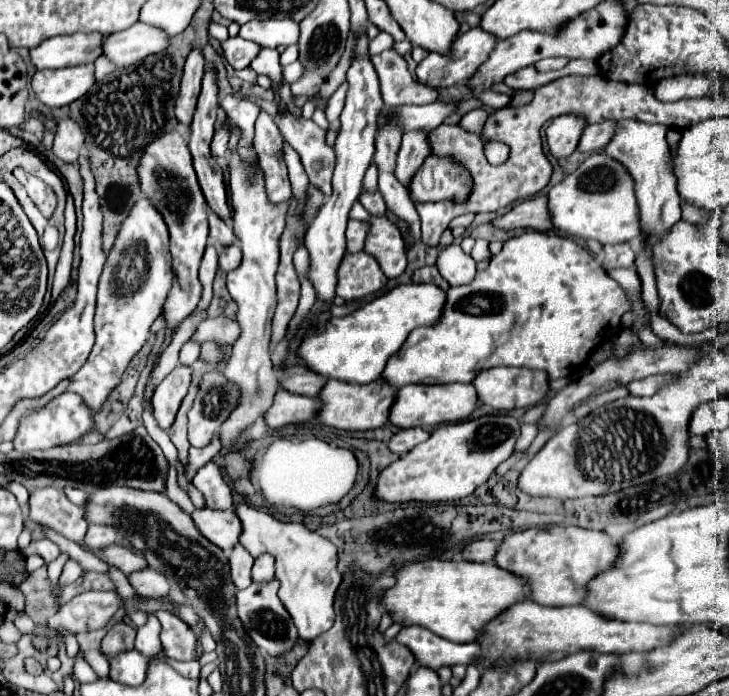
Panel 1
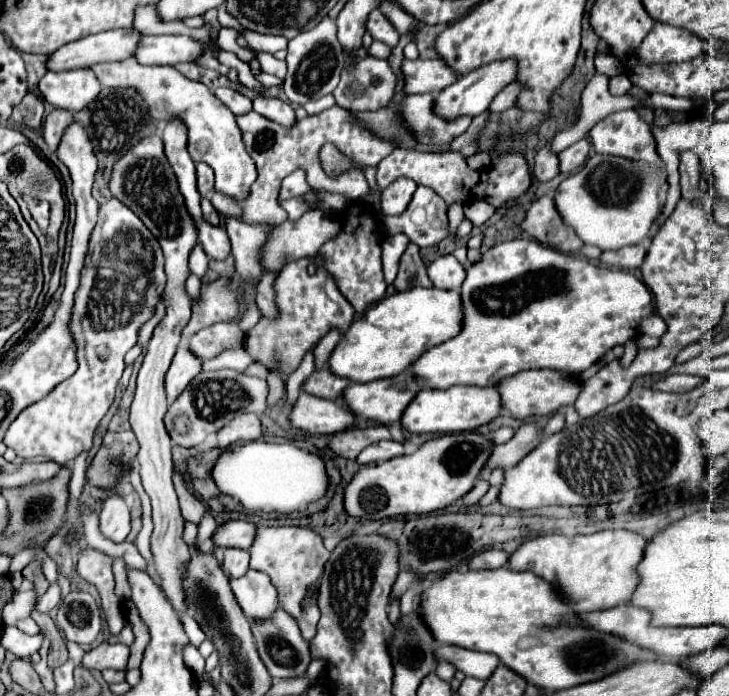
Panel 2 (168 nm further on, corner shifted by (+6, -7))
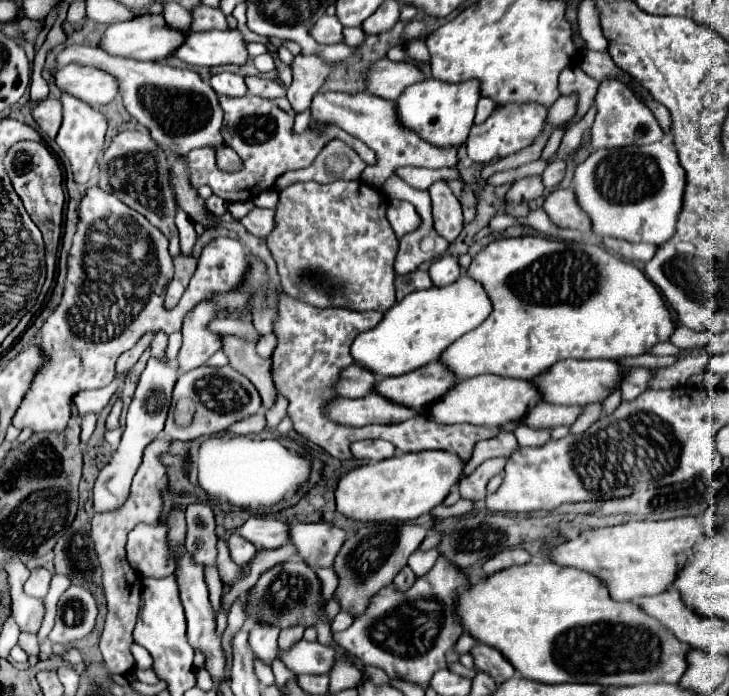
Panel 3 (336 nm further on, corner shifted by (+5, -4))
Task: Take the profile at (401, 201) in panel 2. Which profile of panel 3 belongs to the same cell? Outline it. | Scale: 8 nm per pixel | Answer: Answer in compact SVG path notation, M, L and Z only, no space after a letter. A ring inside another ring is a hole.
M398 198L390 200L386 216L388 216L388 220L390 220L390 224L392 224L392 228L394 228L398 238L402 238L404 234L412 232L420 224L420 218L418 218L414 206L410 202L398 200Z

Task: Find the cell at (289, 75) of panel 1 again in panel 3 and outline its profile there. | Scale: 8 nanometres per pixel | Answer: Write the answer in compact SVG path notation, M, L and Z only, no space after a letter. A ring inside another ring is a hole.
M201 5L191 11L193 22L190 30L195 32L206 30L230 30L226 16L220 9Z

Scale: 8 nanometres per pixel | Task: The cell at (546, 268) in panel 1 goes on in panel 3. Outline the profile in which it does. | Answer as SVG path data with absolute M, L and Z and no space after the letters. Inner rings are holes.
M522 236L522 238L504 238L504 240L496 240L490 242L486 248L482 248L472 264L466 270L466 276L470 276L472 280L476 280L478 284L482 284L482 288L486 290L486 294L490 296L492 302L492 312L490 316L472 332L468 332L466 336L460 336L454 344L450 344L446 348L446 352L442 352L442 356L438 360L442 360L442 364L446 364L456 380L462 378L472 378L478 374L498 374L498 376L506 376L506 378L518 378L518 380L532 380L534 376L542 374L544 370L548 370L552 364L566 360L566 358L576 358L576 360L610 360L610 358L618 358L618 356L636 356L636 354L644 354L646 348L654 346L656 342L666 342L674 330L674 322L670 318L670 312L658 292L658 288L632 264L626 262L614 254L608 254L606 248L592 244L592 242L564 242L564 240L548 240L542 236Z

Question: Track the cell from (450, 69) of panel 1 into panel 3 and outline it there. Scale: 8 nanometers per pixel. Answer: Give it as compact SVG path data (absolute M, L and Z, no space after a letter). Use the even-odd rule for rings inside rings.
M382 58L368 72L368 90L388 100L396 100L402 90L426 78L426 72L416 62L394 62L390 58Z

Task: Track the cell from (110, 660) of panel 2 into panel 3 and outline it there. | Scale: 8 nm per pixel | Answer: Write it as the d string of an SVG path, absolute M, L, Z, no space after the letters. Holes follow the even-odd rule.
M158 436L144 452L142 464L132 480L132 490L126 500L126 504L120 510L114 512L104 512L104 514L94 514L92 518L92 542L96 550L98 564L102 568L102 582L104 582L104 594L106 594L106 606L108 606L108 616L104 624L104 632L100 638L100 650L102 658L106 662L106 668L110 674L126 674L134 668L134 658L130 654L130 644L134 642L133 632L138 618L138 608L140 608L140 592L142 592L142 582L136 570L126 562L124 556L124 542L130 530L134 530L134 524L140 522L156 522L162 510L162 500L160 500L160 490L158 482L164 478L166 468L160 462L160 454L168 452L170 440L166 436Z

